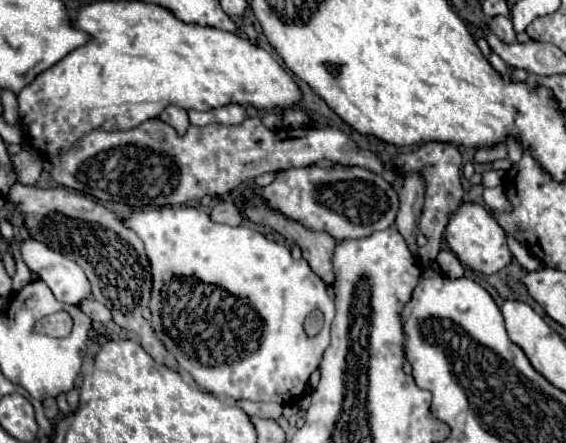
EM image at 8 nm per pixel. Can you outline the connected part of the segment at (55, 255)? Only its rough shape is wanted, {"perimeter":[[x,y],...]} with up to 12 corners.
{"perimeter":[[33,237],[19,241],[29,271],[59,301],[77,305],[91,285],[83,269]]}

